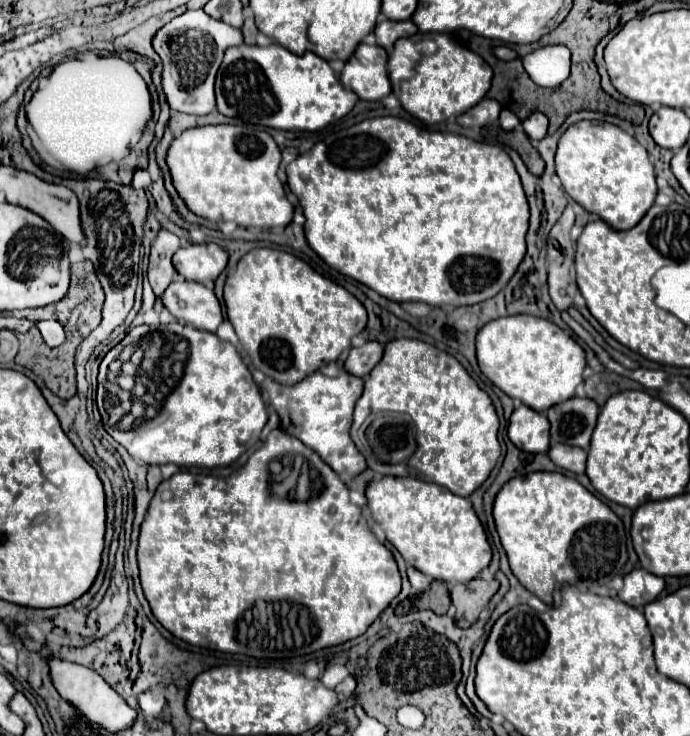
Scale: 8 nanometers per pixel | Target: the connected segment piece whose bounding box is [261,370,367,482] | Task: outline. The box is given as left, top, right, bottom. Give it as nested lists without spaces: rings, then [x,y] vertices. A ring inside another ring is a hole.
[[[341,370],[339,376],[325,376],[313,372],[305,380],[293,386],[283,386],[271,378],[265,378],[261,384],[261,394],[265,402],[273,404],[281,416],[281,428],[291,436],[297,436],[305,446],[315,450],[323,462],[327,462],[345,482],[359,476],[367,464],[361,452],[355,448],[349,428],[353,422],[353,408],[359,396],[363,394],[363,378]]]

